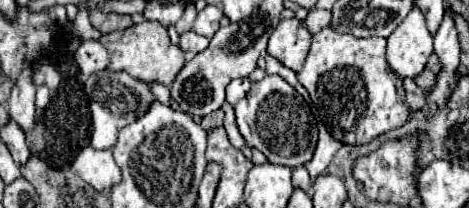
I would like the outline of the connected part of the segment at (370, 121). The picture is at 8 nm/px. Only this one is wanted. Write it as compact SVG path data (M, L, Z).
M324 27L312 37L312 47L298 81L308 89L326 129L342 143L362 145L406 123L410 109L404 101L402 79L386 63L386 39L356 39Z

